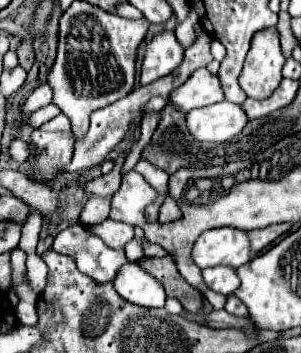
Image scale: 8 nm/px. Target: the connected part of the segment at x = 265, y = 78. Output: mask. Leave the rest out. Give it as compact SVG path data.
M271 28L255 34L243 72L239 76L243 92L255 100L269 98L281 82L283 64L285 56L279 46L277 30Z

